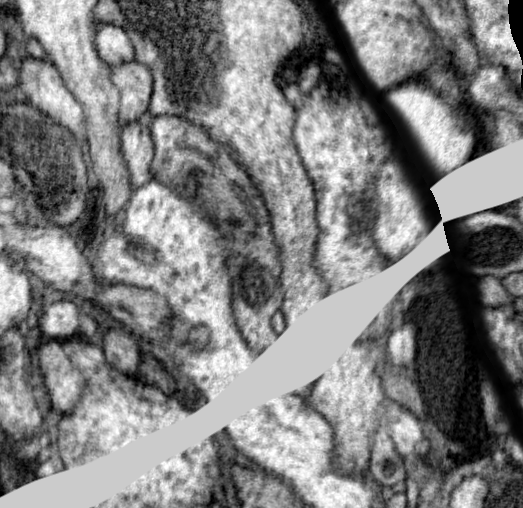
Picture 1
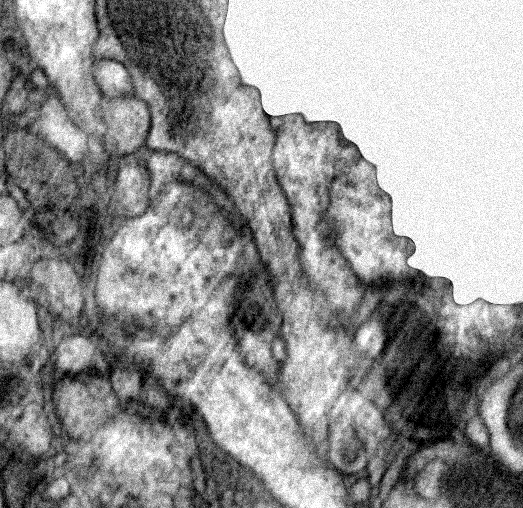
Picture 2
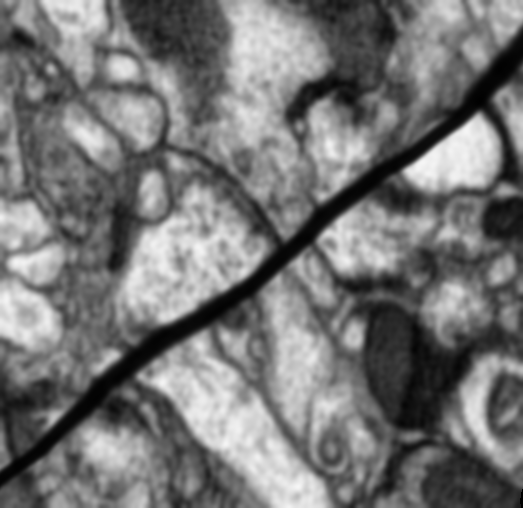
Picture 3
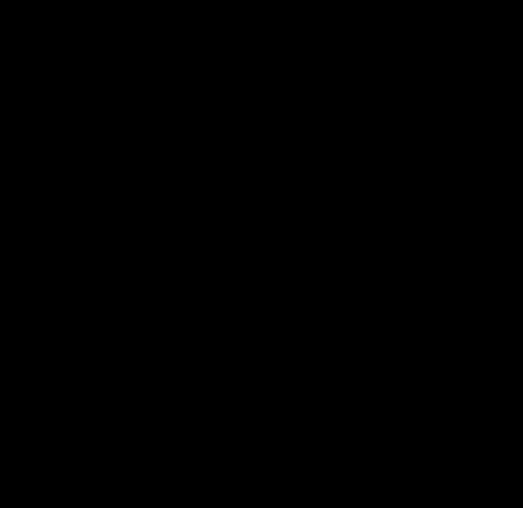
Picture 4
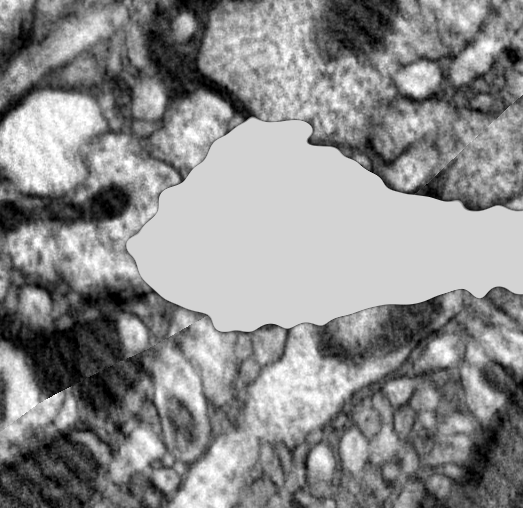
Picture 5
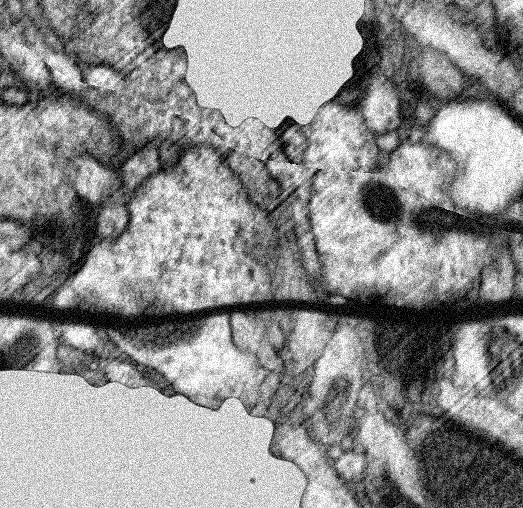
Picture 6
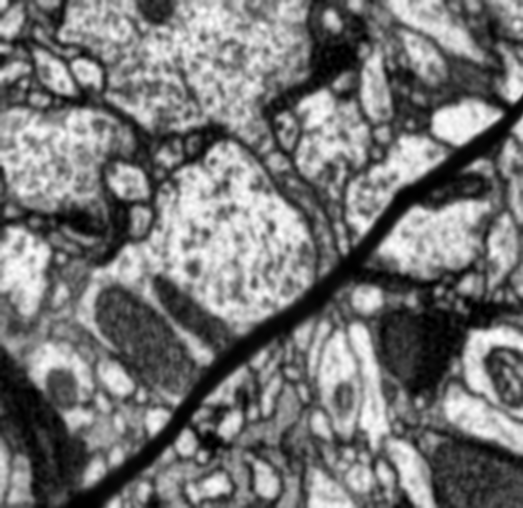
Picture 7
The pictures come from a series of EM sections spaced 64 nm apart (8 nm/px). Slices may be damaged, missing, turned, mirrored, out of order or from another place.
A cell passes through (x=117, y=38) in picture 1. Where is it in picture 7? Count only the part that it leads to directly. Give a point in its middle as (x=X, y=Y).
(x=89, y=75)

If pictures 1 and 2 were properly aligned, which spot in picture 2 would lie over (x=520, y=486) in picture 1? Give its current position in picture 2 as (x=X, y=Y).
(x=480, y=469)

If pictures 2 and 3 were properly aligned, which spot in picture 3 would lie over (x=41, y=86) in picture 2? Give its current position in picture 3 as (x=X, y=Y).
(x=55, y=79)

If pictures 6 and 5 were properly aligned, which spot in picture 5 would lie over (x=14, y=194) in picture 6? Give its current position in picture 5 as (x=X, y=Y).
(x=500, y=176)

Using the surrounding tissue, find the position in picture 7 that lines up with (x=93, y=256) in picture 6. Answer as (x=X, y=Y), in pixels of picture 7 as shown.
(x=122, y=251)

